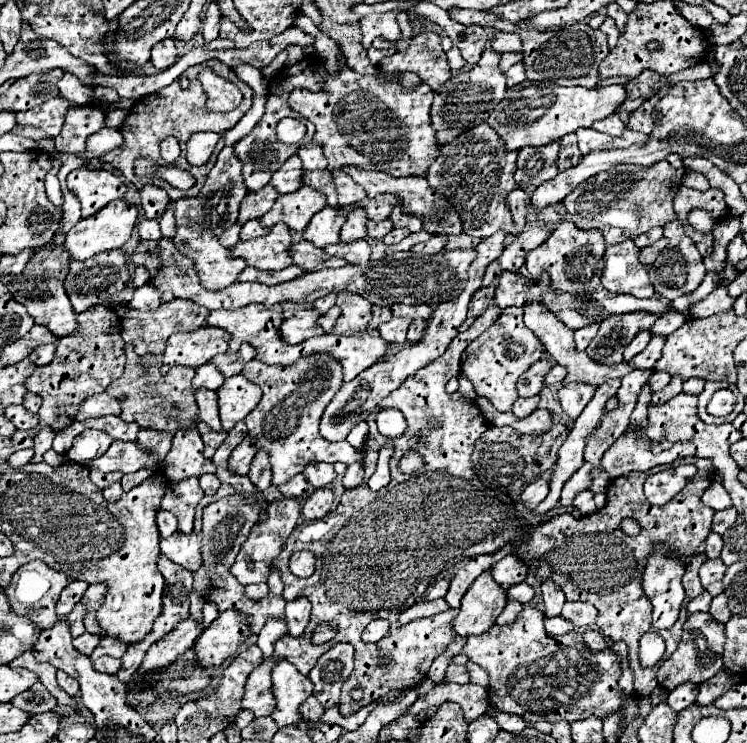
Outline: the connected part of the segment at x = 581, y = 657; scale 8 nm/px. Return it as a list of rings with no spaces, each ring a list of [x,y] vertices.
[[[525,607],[513,625],[493,625],[483,635],[467,637],[461,653],[489,673],[489,703],[499,711],[523,715],[529,725],[537,721],[575,721],[591,715],[603,719],[603,713],[611,713],[611,709],[619,709],[619,705],[623,705],[623,697],[619,697],[617,689],[617,679],[621,673],[619,655],[609,649],[599,653],[589,651],[577,631],[559,637],[547,633],[543,627],[543,611],[535,607]]]

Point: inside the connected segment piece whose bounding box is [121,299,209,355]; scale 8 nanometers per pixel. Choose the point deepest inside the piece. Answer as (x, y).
(148, 330)

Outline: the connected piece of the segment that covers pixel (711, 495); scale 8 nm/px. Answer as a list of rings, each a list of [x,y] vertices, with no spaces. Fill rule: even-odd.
[[[715,481],[715,483],[703,493],[703,503],[709,505],[709,507],[713,507],[715,511],[717,511],[717,509],[727,509],[727,507],[731,507],[731,497],[729,497],[729,493],[725,491],[725,487]]]

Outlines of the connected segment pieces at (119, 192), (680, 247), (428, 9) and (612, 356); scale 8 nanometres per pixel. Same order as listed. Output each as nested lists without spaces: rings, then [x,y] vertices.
[[[75,169],[67,175],[67,187],[81,201],[81,215],[91,217],[111,201],[123,199],[127,185],[121,177],[105,169]]]
[[[677,219],[667,223],[663,229],[665,229],[663,235],[669,239],[669,247],[655,261],[655,277],[651,277],[651,283],[653,283],[655,293],[659,297],[665,297],[665,299],[673,301],[675,297],[691,293],[701,285],[701,281],[705,277],[705,265],[703,265],[701,253],[695,249],[695,243],[691,241],[691,237],[685,235],[685,231],[683,231],[683,227],[679,225]]]
[[[413,3],[409,5],[409,13],[419,15],[431,23],[437,23],[445,35],[451,37],[453,45],[461,51],[461,55],[467,59],[469,65],[475,65],[485,49],[485,43],[489,41],[489,33],[485,27],[473,27],[473,25],[463,25],[457,23],[449,17],[447,11],[439,9],[437,5],[431,3]]]
[[[625,313],[607,317],[607,321],[601,321],[599,333],[585,349],[587,355],[601,363],[601,365],[619,365],[623,363],[623,349],[641,329],[651,329],[651,325],[657,321],[651,313]]]

